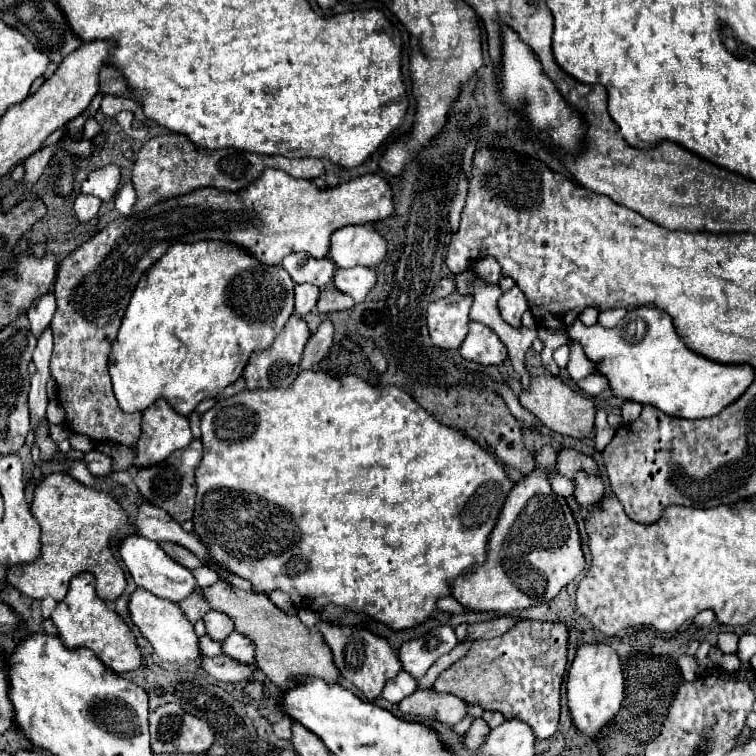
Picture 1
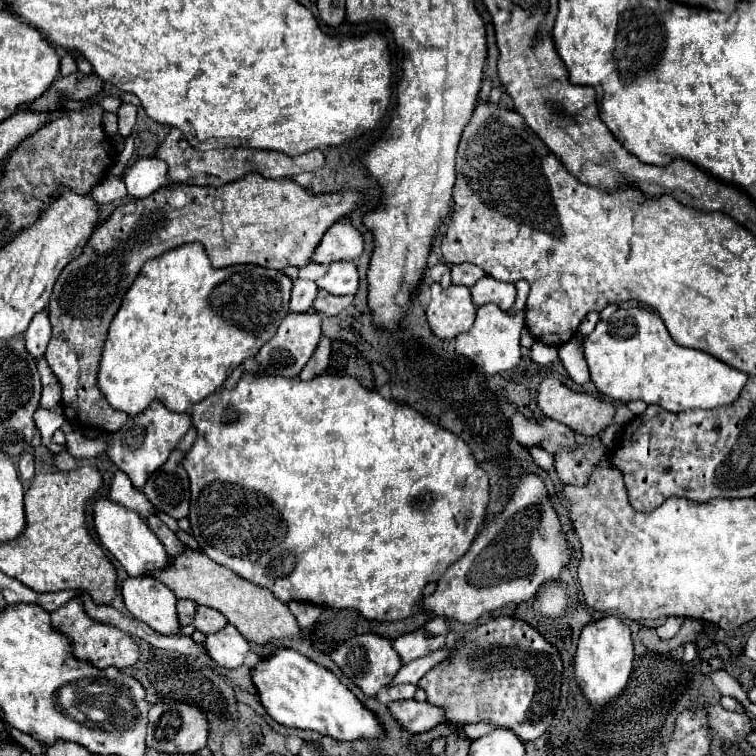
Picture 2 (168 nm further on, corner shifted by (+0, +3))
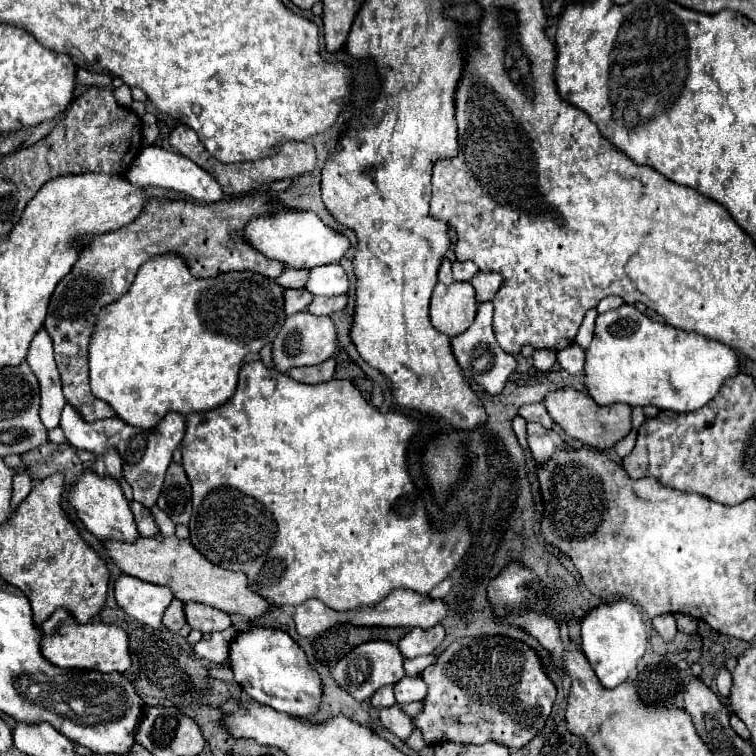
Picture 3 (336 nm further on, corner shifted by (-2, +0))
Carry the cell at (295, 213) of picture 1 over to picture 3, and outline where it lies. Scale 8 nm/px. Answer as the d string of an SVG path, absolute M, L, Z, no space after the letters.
M245 196L243 200L221 200L209 204L153 198L131 224L117 228L117 232L79 238L79 258L69 270L69 274L63 276L63 280L57 284L51 296L49 312L45 318L45 330L53 340L55 362L61 372L65 398L85 422L115 416L111 406L95 398L89 388L87 348L93 332L91 316L95 316L103 306L121 298L129 290L141 264L169 252L179 254L189 266L191 276L195 278L213 278L229 270L251 270L267 278L279 276L285 268L283 264L267 260L263 254L259 254L245 242L241 244L231 240L233 232L239 234L253 216L269 214L273 210L275 208L269 206L267 196Z

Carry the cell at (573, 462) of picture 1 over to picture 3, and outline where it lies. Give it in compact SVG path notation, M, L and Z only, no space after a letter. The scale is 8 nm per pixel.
M525 404L519 408L519 416L523 416L527 422L539 422L545 428L553 428L553 420L543 404Z

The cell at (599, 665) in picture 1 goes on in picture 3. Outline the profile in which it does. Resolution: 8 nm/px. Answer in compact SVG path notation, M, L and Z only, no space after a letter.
M631 600L603 602L581 620L581 650L605 688L617 688L637 668L639 658L647 648L647 630L639 606Z

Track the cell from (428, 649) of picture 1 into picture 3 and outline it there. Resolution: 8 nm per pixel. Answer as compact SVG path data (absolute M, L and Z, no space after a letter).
M435 624L429 630L421 628L411 628L399 642L399 650L405 658L417 658L423 654L431 654L441 640L445 638L445 630L441 624Z

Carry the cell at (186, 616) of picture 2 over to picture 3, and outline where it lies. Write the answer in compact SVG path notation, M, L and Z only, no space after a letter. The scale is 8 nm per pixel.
M173 600L173 602L169 604L169 608L165 610L163 626L169 628L171 632L179 632L185 622L187 622L187 620L185 620L185 612L183 612L183 608L181 608L181 602L179 602L179 600Z

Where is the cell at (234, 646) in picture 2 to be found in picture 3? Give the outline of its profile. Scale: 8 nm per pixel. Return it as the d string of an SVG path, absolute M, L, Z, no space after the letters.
M227 628L223 632L211 632L211 634L203 634L203 638L193 644L193 650L199 658L205 658L209 662L215 664L225 664L229 660L229 640L233 640L235 636L235 628Z

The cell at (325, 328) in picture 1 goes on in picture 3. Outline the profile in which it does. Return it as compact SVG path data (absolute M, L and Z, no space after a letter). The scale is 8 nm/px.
M329 358L323 364L317 366L309 366L309 368L295 368L293 372L293 380L303 382L303 384L319 384L319 382L329 382L333 378L335 372L335 360Z

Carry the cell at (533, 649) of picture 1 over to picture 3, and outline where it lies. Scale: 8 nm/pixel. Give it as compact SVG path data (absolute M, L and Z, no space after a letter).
M483 636L483 638L459 638L447 646L437 660L421 674L429 692L423 700L423 710L413 718L415 728L421 730L427 744L457 742L457 744L485 744L497 742L507 748L523 748L531 738L541 732L551 706L555 702L555 686L545 676L537 654L523 642L507 636Z

